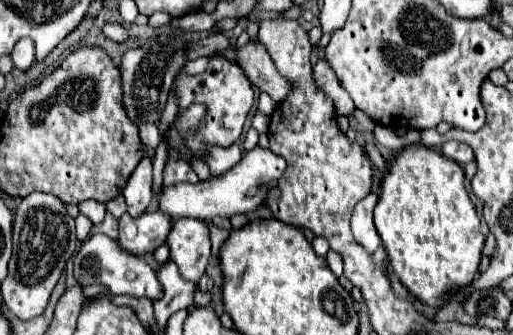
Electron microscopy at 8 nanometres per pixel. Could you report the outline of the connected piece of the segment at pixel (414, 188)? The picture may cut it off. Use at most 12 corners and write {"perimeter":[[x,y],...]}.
{"perimeter":[[421,143],[389,163],[375,227],[441,307],[485,235],[459,163]]}

